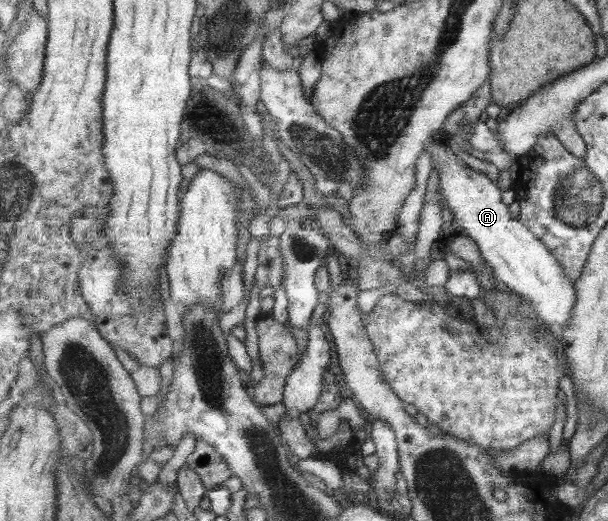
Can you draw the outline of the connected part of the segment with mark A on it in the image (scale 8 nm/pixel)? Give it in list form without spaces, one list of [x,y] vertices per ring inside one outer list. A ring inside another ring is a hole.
[[[433,139],[427,143],[427,150],[430,152],[430,159],[434,170],[439,170],[441,176],[440,191],[449,206],[453,210],[455,222],[477,243],[482,251],[486,263],[492,267],[494,277],[501,280],[511,292],[525,298],[525,303],[537,313],[537,317],[543,320],[545,325],[557,331],[564,330],[573,319],[573,309],[577,305],[576,286],[565,274],[560,261],[557,261],[556,254],[545,246],[545,243],[533,234],[528,225],[520,219],[512,216],[510,207],[503,203],[503,191],[495,185],[489,177],[479,170],[474,171],[464,163],[457,154],[453,152],[442,140]]]

